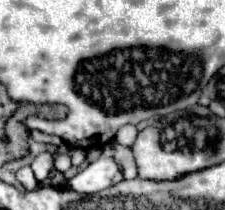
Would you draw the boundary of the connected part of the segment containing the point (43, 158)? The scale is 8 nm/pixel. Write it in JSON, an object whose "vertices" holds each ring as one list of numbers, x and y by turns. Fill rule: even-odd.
{"vertices":[[50,152,38,154,38,156,34,158,34,162,32,162,32,170,34,170,36,176,48,176,52,168,54,168,54,158,52,158]]}

